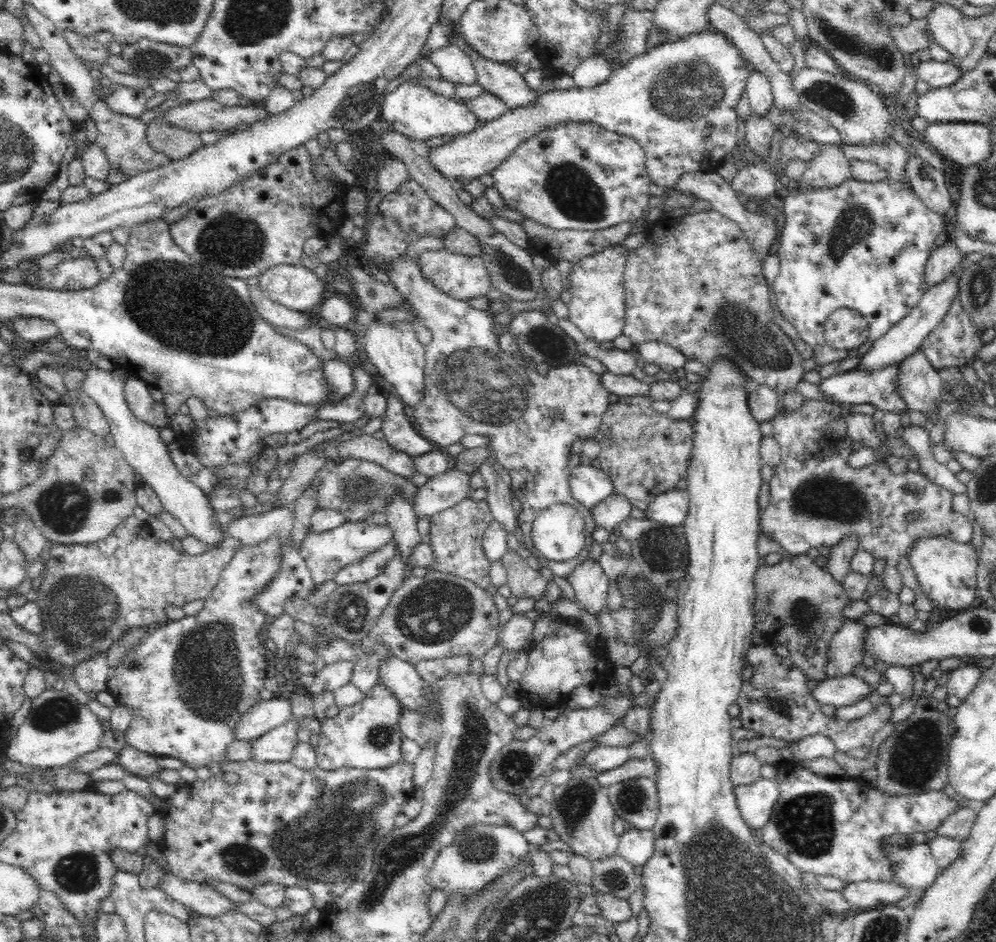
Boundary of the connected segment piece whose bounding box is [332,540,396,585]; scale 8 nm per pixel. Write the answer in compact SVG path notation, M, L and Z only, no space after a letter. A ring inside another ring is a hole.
M390 540L390 543L377 548L374 552L366 553L357 561L346 564L336 572L332 579L334 585L362 582L380 574L382 566L392 558L395 546L394 540Z

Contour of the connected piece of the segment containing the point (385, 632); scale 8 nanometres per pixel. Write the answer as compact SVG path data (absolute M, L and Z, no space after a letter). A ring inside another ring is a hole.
M428 571L424 576L408 575L393 592L388 606L380 612L366 640L371 644L385 646L396 658L415 665L420 660L434 660L446 656L470 654L481 659L498 640L500 614L494 607L492 595L477 584L445 572Z

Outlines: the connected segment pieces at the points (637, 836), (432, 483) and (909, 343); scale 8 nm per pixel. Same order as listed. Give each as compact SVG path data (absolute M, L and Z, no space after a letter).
M631 829L619 837L617 854L632 865L644 865L654 852L653 830Z
M455 469L431 477L418 486L413 496L413 513L417 520L428 518L469 496L470 475Z
M956 273L950 274L948 278L944 279L944 282L931 286L904 318L901 318L890 330L886 330L882 337L872 344L872 348L860 357L860 362L854 366L853 370L882 371L895 365L899 366L908 356L920 349L923 339L938 326L954 295L958 292Z

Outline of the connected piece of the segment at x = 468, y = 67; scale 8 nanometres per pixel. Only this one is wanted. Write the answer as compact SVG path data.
M450 42L446 46L437 48L427 57L440 71L442 80L447 80L457 86L477 82L477 74L470 57L454 43Z

